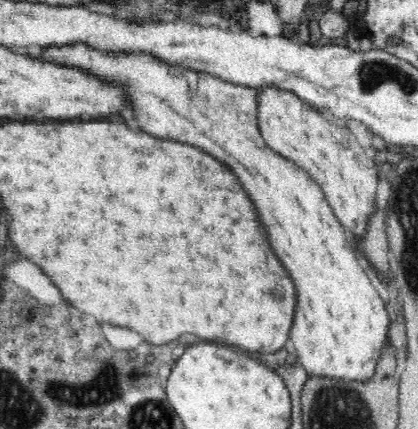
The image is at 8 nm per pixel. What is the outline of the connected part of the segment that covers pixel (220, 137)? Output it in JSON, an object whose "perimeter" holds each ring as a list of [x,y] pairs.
{"perimeter":[[[80,43],[24,51],[31,57],[40,57],[44,62],[76,68],[86,74],[98,76],[104,82],[120,84],[128,94],[127,100],[136,115],[136,123],[146,133],[194,145],[228,165],[242,183],[244,191],[254,201],[258,217],[268,233],[272,251],[278,255],[294,281],[298,301],[289,339],[294,345],[297,363],[304,367],[309,376],[367,382],[374,375],[381,349],[392,340],[389,334],[392,320],[386,303],[358,264],[357,251],[350,245],[342,224],[325,199],[322,188],[298,164],[271,150],[262,137],[257,114],[259,89],[228,83],[218,77],[190,69],[184,70],[140,52],[104,52]]]}

